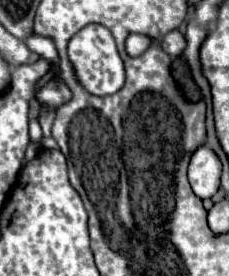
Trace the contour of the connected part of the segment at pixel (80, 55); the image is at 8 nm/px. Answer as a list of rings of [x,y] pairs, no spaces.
[[[88,25],[80,33],[76,33],[68,43],[68,57],[70,57],[70,63],[74,67],[78,83],[88,93],[104,97],[104,95],[112,95],[118,89],[122,89],[122,85],[124,85],[122,59],[118,55],[112,33],[108,33],[108,29],[104,29],[102,25]]]

